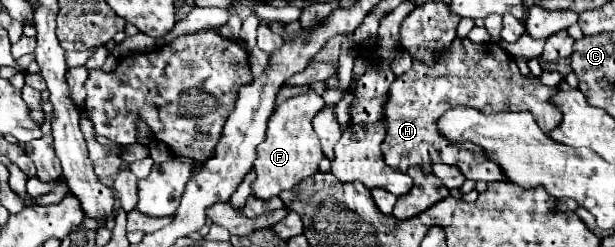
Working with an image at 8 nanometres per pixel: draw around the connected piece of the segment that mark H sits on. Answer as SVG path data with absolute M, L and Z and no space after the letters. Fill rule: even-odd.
M455 38L451 48L437 60L435 68L427 68L421 62L413 60L413 68L399 76L389 90L389 98L383 110L383 122L387 124L387 136L381 144L385 164L393 170L407 172L409 166L423 166L445 162L461 168L465 178L495 182L505 180L499 166L485 158L475 144L449 144L437 130L437 118L455 108L471 106L481 112L521 112L529 110L535 118L555 118L551 124L561 122L561 112L549 102L555 94L553 88L543 86L535 76L521 76L515 60L499 44L473 44L469 38ZM457 64L457 68L455 68Z

